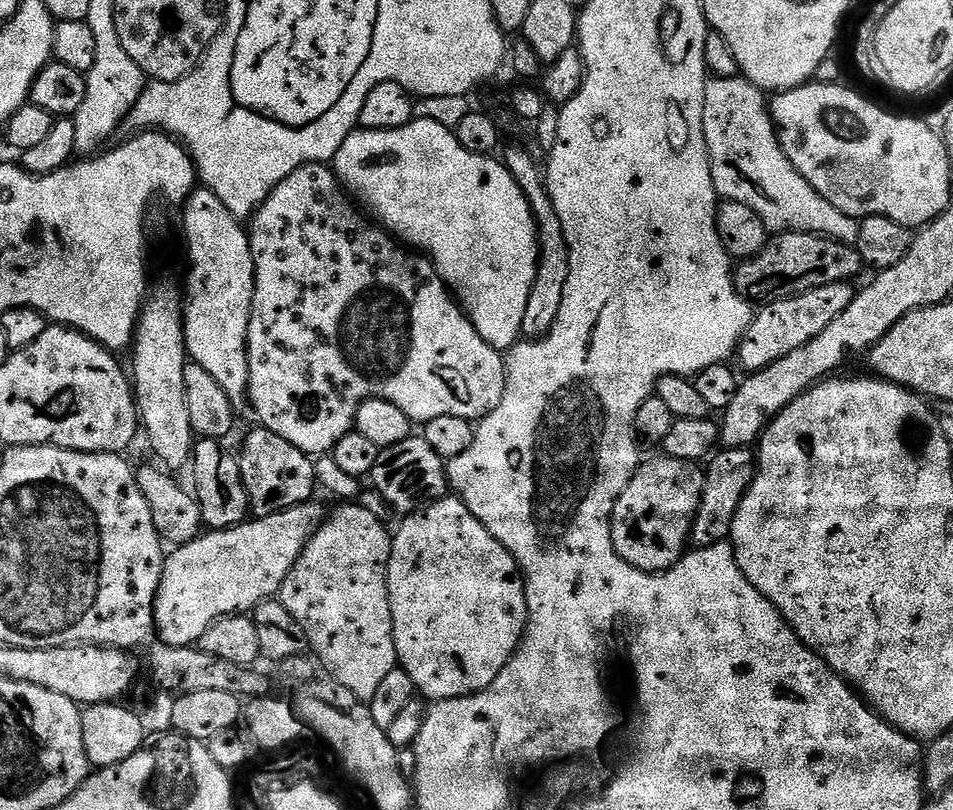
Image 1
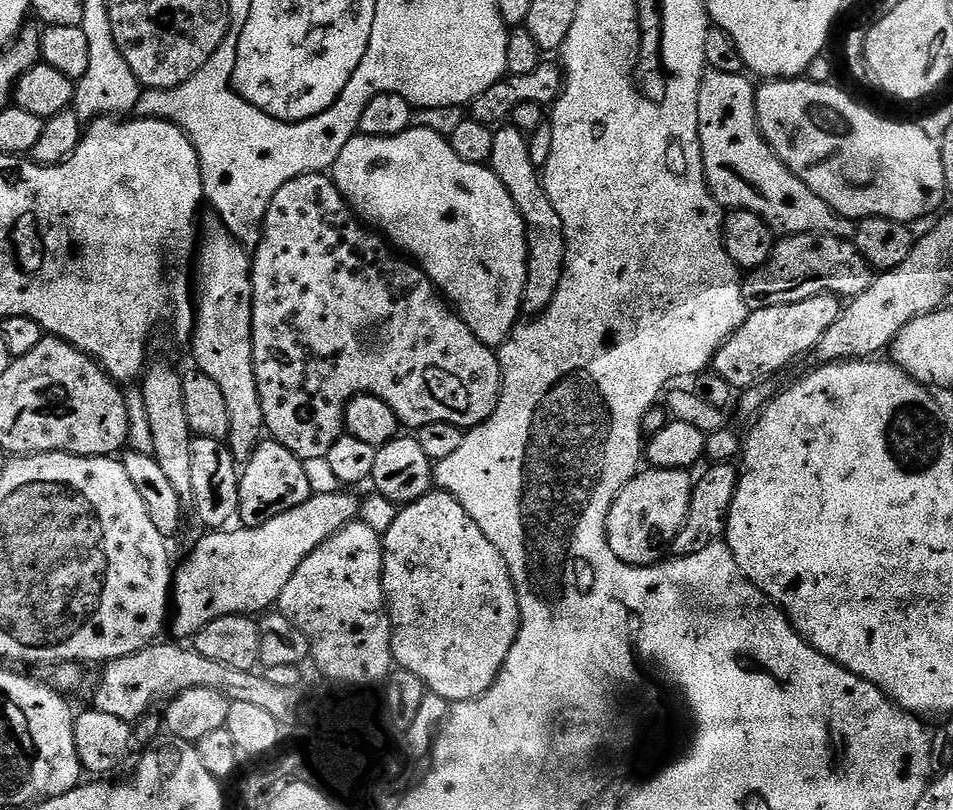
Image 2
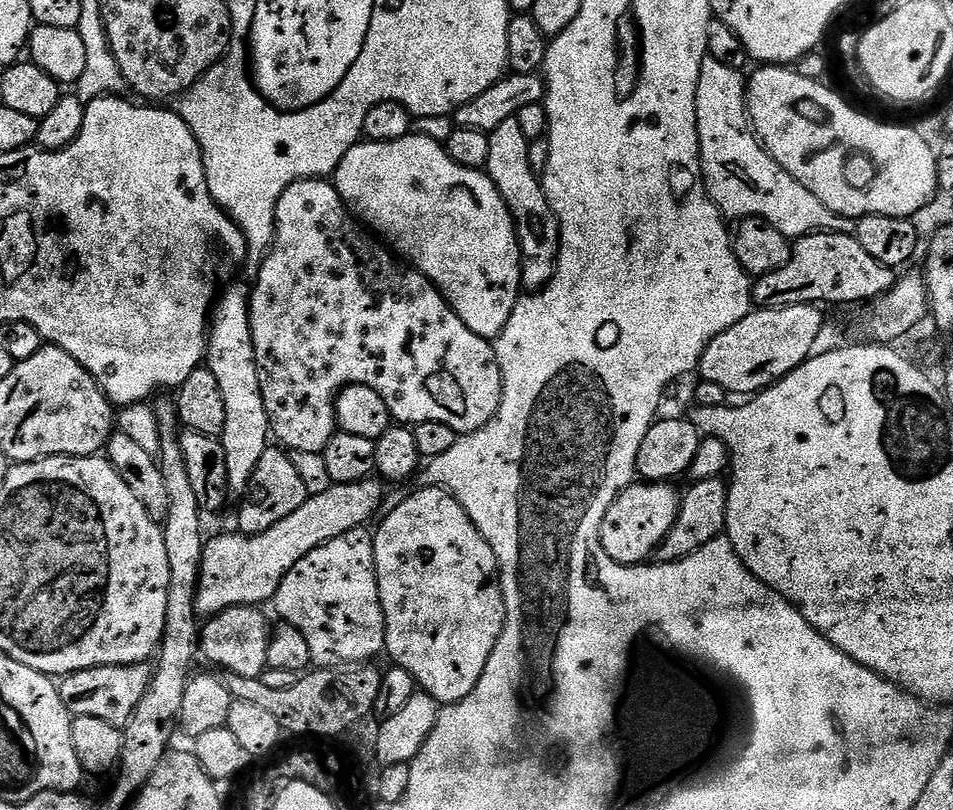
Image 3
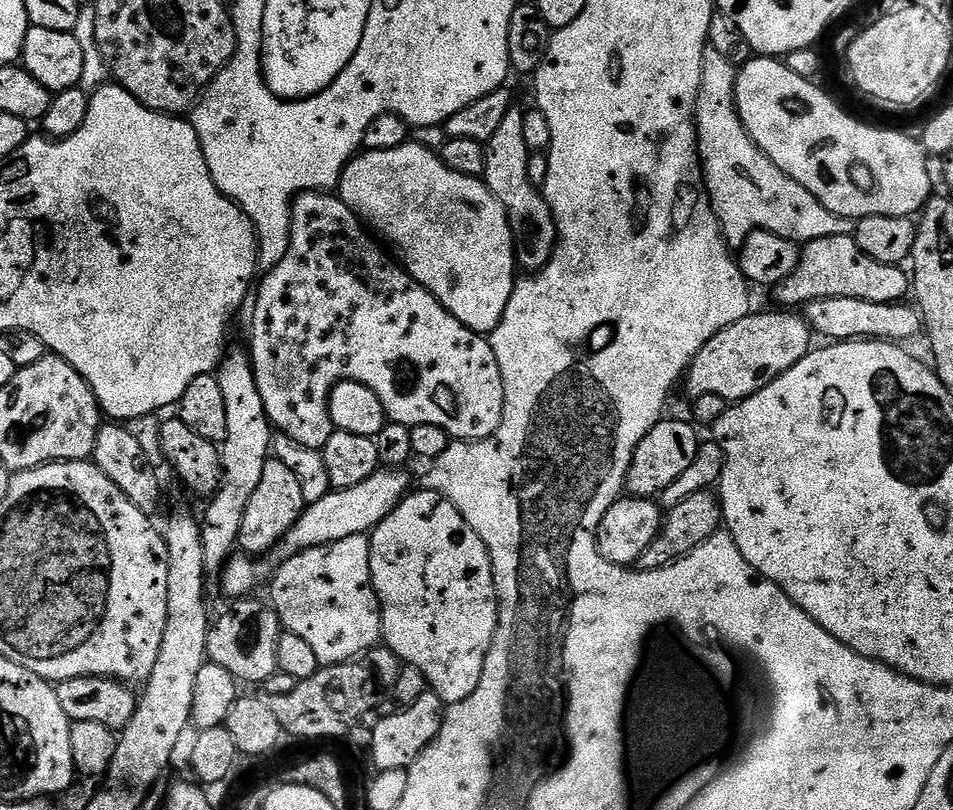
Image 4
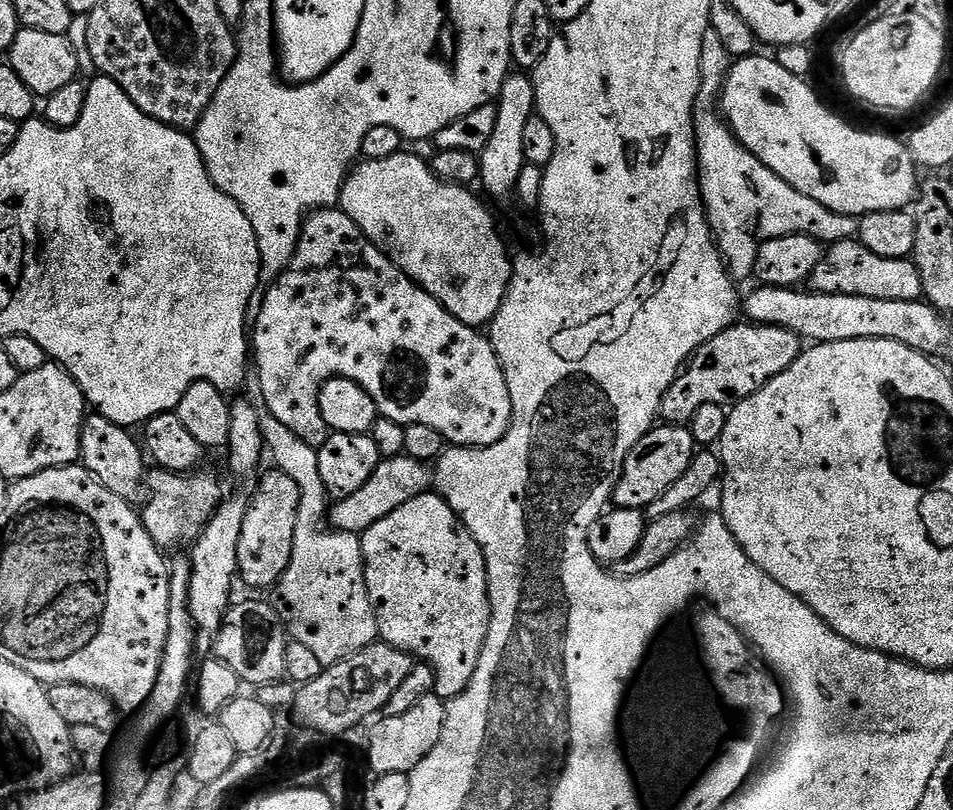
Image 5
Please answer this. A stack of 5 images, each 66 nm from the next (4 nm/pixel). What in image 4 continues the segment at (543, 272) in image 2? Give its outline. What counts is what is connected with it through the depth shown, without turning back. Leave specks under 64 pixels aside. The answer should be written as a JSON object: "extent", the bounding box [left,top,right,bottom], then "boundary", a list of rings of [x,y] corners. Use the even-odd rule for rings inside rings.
{"extent":[482,106,556,270],"boundary":[[[514,106],[502,118],[498,130],[494,130],[494,138],[486,145],[486,170],[482,177],[484,184],[495,194],[498,202],[508,215],[512,227],[512,236],[516,240],[516,262],[521,269],[539,270],[552,260],[556,249],[556,217],[552,215],[550,206],[544,200],[543,191],[532,181],[528,173],[528,157],[530,155],[524,139],[522,118],[525,109]]]}

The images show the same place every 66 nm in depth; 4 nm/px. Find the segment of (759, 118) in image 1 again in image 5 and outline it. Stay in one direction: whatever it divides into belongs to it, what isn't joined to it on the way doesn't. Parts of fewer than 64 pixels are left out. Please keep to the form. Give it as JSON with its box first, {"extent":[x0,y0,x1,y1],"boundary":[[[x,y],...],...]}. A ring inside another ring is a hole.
{"extent":[692,30,860,282],"boundary":[[[709,30],[702,42],[702,66],[700,67],[700,98],[692,111],[692,122],[696,126],[696,154],[698,157],[698,167],[700,169],[700,193],[704,196],[704,206],[708,214],[708,225],[712,228],[712,235],[716,238],[716,246],[720,249],[720,254],[728,265],[729,272],[737,281],[743,282],[747,276],[751,277],[756,270],[756,255],[760,245],[770,238],[782,238],[790,234],[802,234],[803,236],[813,236],[814,239],[831,246],[859,237],[860,221],[855,216],[838,214],[822,202],[814,202],[806,194],[794,190],[794,186],[787,184],[774,170],[767,168],[742,142],[732,133],[731,128],[718,115],[712,107],[717,107],[718,97],[724,87],[724,81],[728,71],[732,69],[734,58],[722,42],[718,34]]]}

